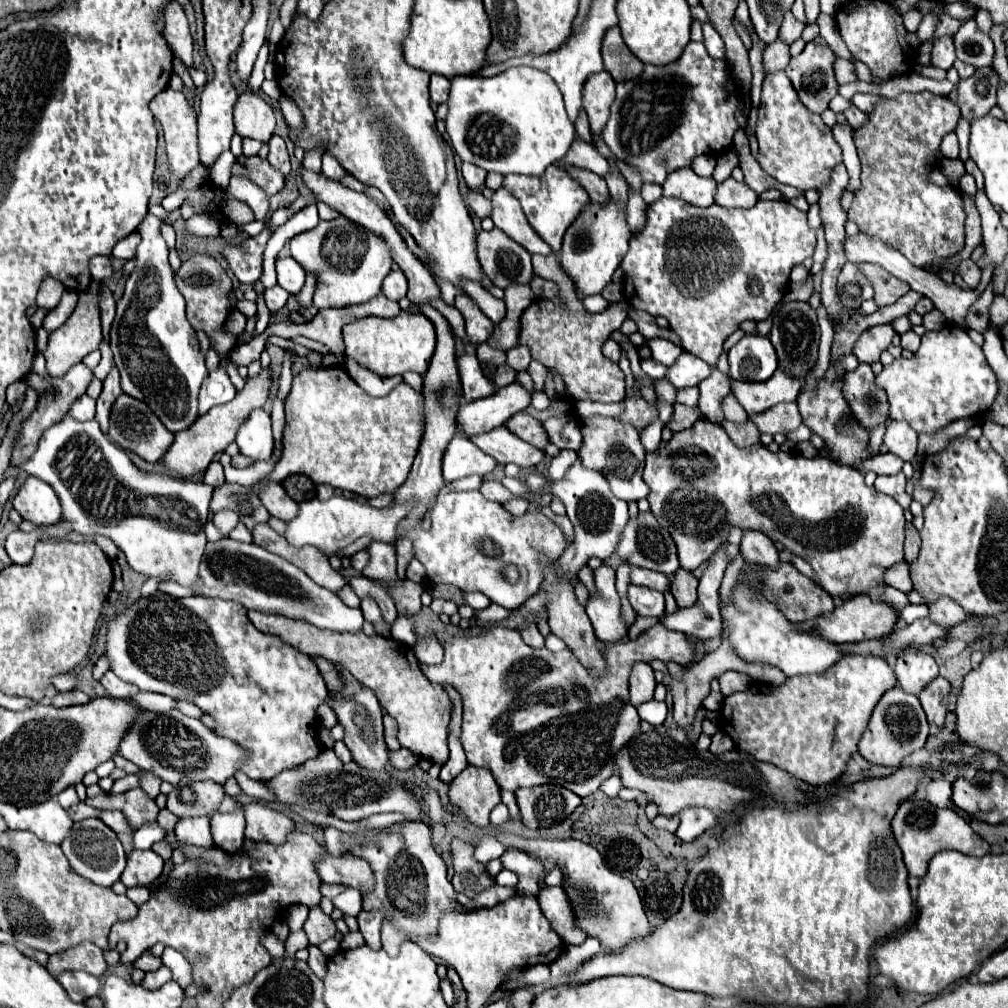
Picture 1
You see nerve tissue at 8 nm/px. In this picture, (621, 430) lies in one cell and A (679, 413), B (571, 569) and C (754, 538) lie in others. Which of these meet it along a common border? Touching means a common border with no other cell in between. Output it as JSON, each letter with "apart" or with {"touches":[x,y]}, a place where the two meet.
{"A":"apart","B":{"touches":[605,478]},"C":"apart"}

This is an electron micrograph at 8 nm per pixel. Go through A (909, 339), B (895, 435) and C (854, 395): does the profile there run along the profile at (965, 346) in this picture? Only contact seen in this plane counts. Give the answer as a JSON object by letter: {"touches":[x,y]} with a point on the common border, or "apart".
{"A":{"touches":[918,346]},"B":{"touches":[906,423]},"C":{"touches":[886,396]}}

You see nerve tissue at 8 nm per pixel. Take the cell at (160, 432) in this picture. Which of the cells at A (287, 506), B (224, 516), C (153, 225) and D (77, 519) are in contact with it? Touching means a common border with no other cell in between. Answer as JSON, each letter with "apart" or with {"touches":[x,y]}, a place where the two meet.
{"A":"apart","B":"apart","C":{"touches":[151,410]},"D":{"touches":[116,443]}}

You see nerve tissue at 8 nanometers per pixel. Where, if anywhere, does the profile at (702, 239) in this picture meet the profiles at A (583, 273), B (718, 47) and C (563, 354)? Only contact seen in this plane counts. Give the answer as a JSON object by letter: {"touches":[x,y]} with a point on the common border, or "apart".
{"A":{"touches":[627,249]},"B":"apart","C":{"touches":[628,302]}}

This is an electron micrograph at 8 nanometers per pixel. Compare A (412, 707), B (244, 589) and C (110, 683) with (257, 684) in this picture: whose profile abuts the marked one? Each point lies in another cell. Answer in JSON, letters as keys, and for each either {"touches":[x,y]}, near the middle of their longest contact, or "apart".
{"A":{"touches":[276,635]},"B":{"touches":[228,600]},"C":{"touches":[125,680]}}

